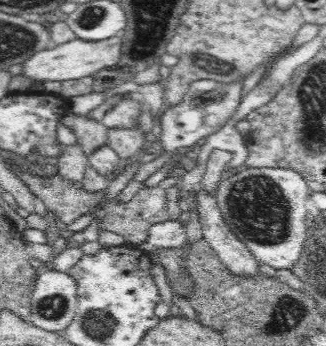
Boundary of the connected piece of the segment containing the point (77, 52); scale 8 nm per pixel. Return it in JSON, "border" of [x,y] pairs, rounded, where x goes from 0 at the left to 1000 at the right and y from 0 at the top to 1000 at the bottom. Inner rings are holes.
{"border":[[[371,98],[301,116],[233,107],[199,118],[199,124],[166,127],[160,136],[104,153],[83,171],[74,179],[74,214],[95,223],[101,234],[126,240],[126,234],[141,231],[236,228],[264,220],[267,211],[285,211],[298,199],[347,194],[347,188],[359,188],[371,176],[377,107],[365,107],[365,101]]]}

